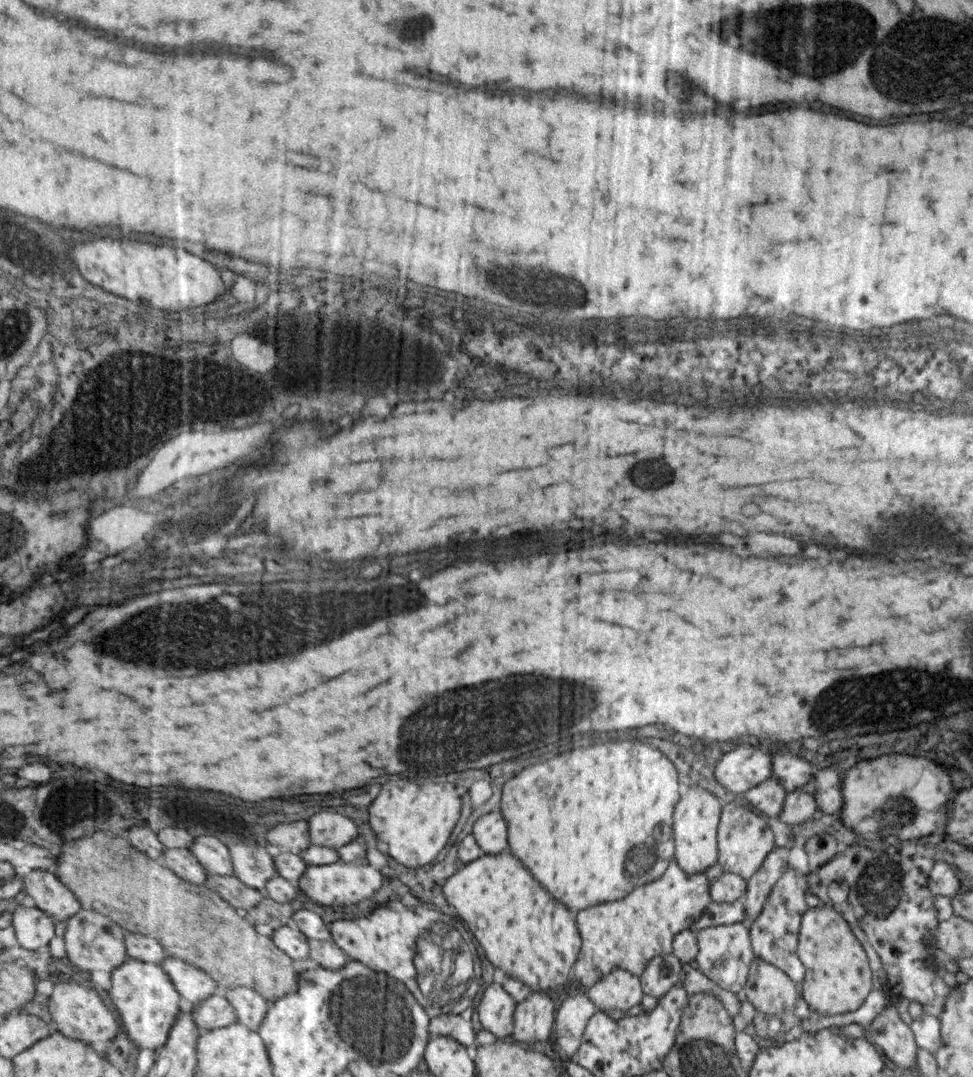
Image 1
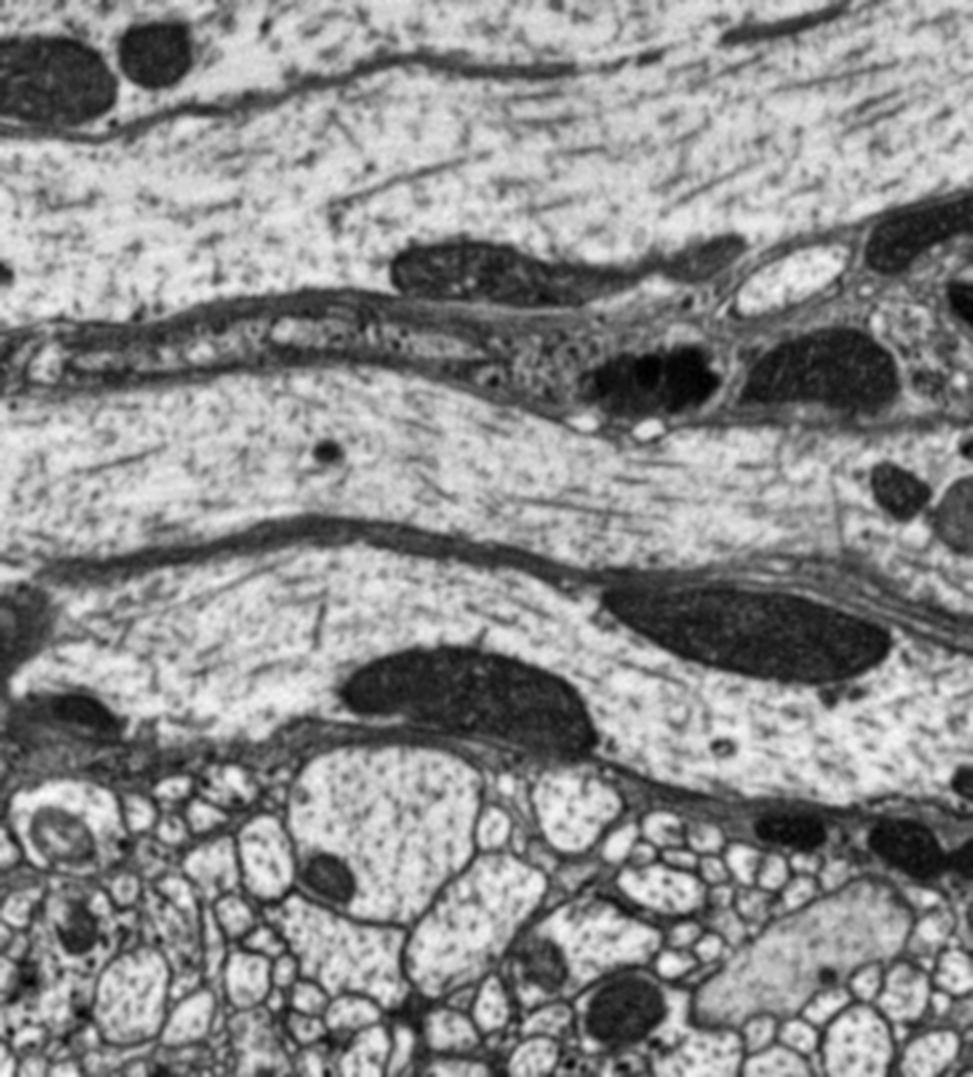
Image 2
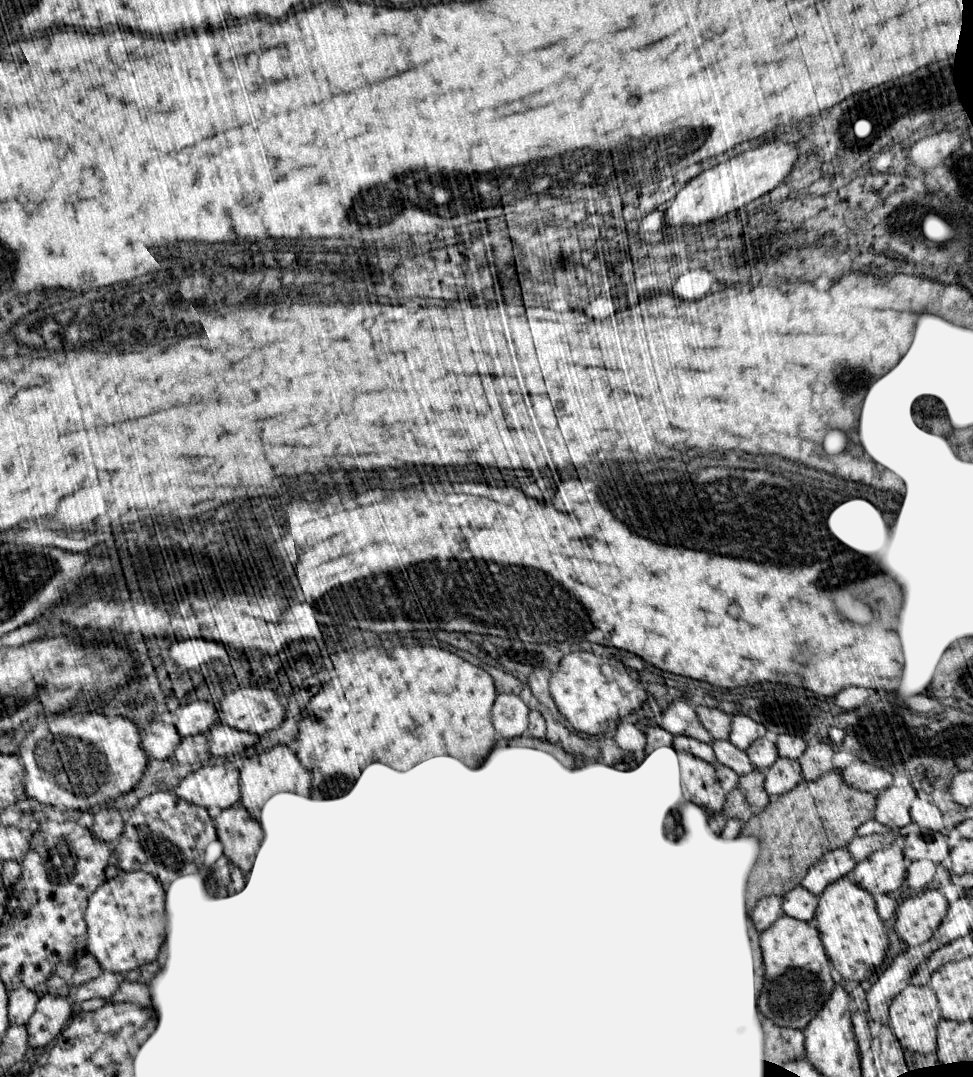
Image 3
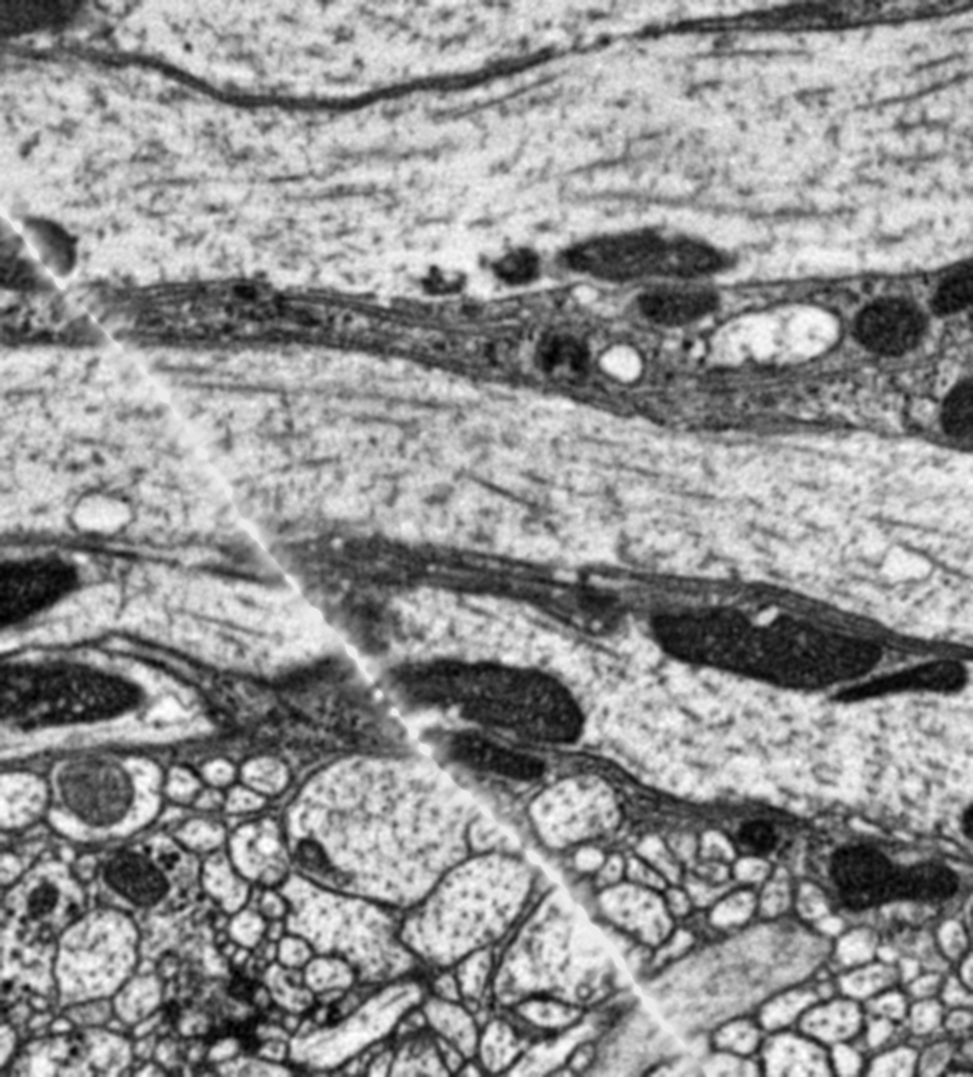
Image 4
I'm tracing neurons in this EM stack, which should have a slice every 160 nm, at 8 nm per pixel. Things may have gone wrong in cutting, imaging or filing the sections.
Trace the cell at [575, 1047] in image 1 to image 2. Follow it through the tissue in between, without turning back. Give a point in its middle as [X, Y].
[404, 1042]

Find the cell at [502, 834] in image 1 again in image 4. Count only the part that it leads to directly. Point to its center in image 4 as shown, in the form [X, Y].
[485, 833]

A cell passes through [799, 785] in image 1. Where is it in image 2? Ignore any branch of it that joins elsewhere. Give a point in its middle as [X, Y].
[171, 793]

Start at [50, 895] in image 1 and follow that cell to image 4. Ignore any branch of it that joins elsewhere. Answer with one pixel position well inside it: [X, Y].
[855, 948]

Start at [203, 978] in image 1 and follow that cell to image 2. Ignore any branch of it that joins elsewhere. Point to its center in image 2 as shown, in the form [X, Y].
[828, 1003]

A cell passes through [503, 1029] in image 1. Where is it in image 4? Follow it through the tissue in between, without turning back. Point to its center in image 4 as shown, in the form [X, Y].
[472, 974]

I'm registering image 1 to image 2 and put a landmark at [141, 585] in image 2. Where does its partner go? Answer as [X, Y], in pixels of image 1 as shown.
[808, 582]

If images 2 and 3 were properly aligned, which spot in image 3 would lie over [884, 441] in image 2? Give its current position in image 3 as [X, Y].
[840, 323]

